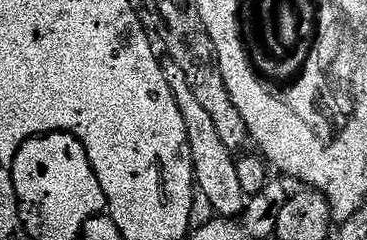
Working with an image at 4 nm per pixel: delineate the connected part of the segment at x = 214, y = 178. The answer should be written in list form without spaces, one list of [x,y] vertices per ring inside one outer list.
[[[168,61],[163,66],[163,75],[169,84],[169,92],[173,92],[173,100],[177,102],[177,108],[181,110],[181,120],[185,120],[185,132],[191,153],[191,163],[195,169],[198,193],[204,194],[209,199],[209,204],[213,204],[218,217],[228,220],[238,219],[247,209],[249,198],[243,193],[241,180],[237,177],[233,151],[223,143],[221,136],[217,136],[217,128],[212,118],[201,109],[201,104],[197,104],[197,99],[189,89],[189,83],[185,80],[185,76],[181,76],[181,68],[177,68],[177,64]]]

